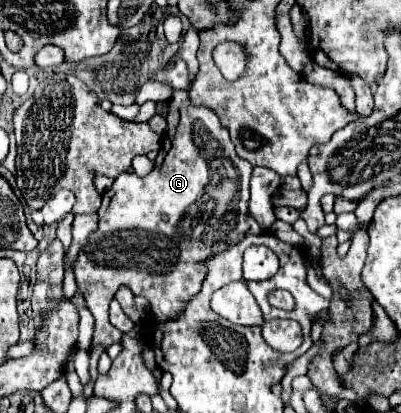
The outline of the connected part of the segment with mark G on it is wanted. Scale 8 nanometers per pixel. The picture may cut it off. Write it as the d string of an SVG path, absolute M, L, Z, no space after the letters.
M187 89L173 91L167 113L167 135L163 137L165 153L159 159L157 169L147 177L137 177L133 171L121 173L111 189L103 193L103 203L99 207L99 229L89 237L89 243L79 253L75 263L77 285L83 291L89 311L97 323L97 335L93 335L91 351L99 345L105 349L119 343L123 333L109 321L109 301L119 285L127 285L135 295L149 299L157 321L173 317L189 297L193 297L203 283L205 267L201 261L217 251L221 243L233 245L241 241L245 233L261 233L263 227L249 217L249 179L253 165L235 153L235 145L229 139L229 131L221 125L217 113L203 105L193 105Z

